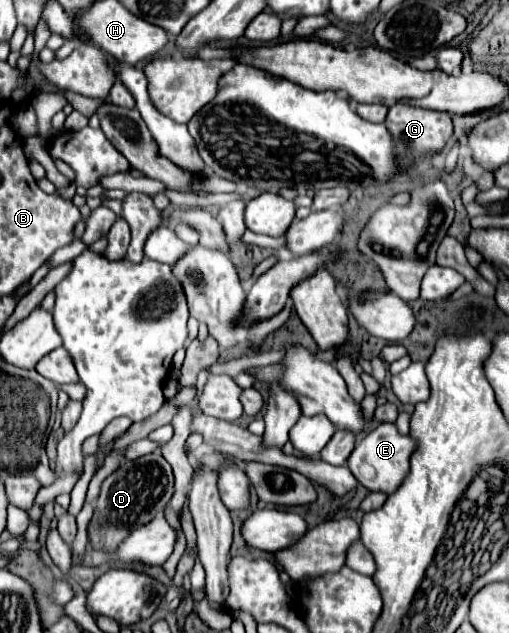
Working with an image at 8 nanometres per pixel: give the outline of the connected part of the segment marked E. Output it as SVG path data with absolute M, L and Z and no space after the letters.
M379 424L355 446L347 466L357 476L357 480L371 492L391 494L399 488L405 474L409 472L409 458L415 452L415 448L417 448L417 440L411 436L399 434L395 424Z

